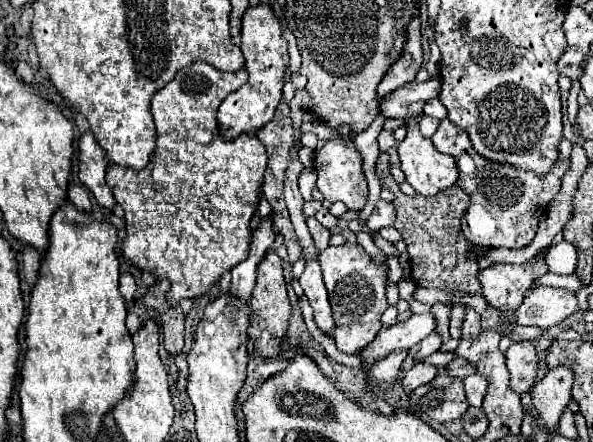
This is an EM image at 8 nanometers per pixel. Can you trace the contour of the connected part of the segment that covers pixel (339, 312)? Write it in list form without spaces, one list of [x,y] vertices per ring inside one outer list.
[[[358,243],[328,247],[320,251],[318,263],[322,265],[324,283],[330,297],[334,315],[334,341],[342,353],[360,353],[380,331],[380,315],[386,311],[386,281],[388,271],[382,263],[374,261]]]

